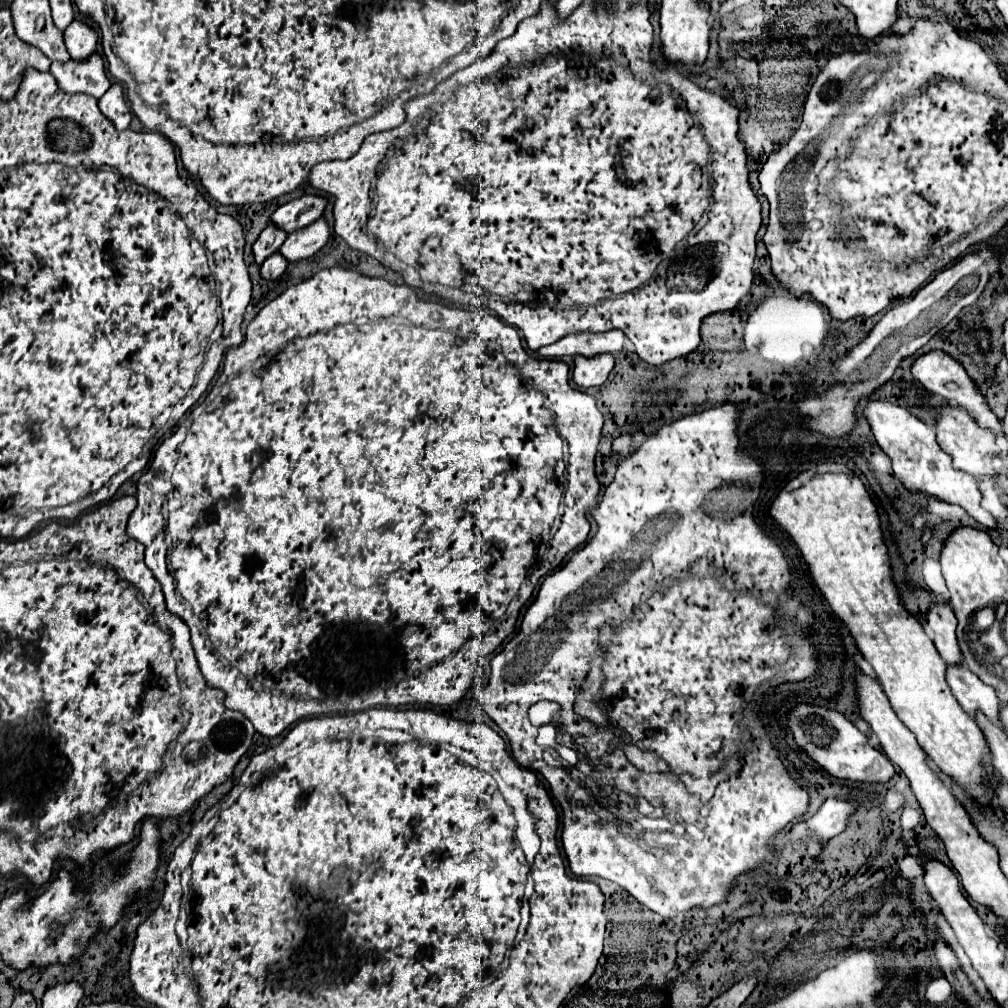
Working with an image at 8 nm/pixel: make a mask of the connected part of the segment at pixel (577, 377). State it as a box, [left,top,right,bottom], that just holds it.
[574,356,614,388]

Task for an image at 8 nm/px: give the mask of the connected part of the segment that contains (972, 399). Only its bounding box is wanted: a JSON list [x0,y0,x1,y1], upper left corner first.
[912,350,1000,434]

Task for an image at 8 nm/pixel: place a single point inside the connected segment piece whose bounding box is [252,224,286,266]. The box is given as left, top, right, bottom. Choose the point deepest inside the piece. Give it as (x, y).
(269, 242)

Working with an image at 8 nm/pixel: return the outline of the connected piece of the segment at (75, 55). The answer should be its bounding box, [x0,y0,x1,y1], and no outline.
[64,22,98,62]

